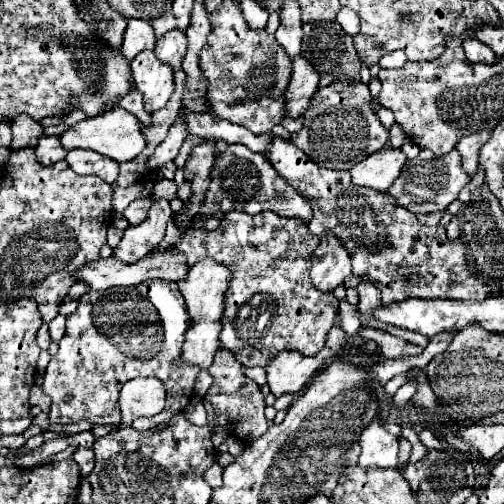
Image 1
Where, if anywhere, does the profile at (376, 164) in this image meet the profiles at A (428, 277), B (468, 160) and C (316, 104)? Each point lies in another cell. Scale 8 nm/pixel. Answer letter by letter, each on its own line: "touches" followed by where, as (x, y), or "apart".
A: touches (363, 185)
B: apart
C: touches (366, 156)

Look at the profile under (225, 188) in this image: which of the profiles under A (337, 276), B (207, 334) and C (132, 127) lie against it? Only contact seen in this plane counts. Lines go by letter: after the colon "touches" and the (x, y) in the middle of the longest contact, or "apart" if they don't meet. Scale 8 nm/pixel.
A: apart
B: apart
C: apart

